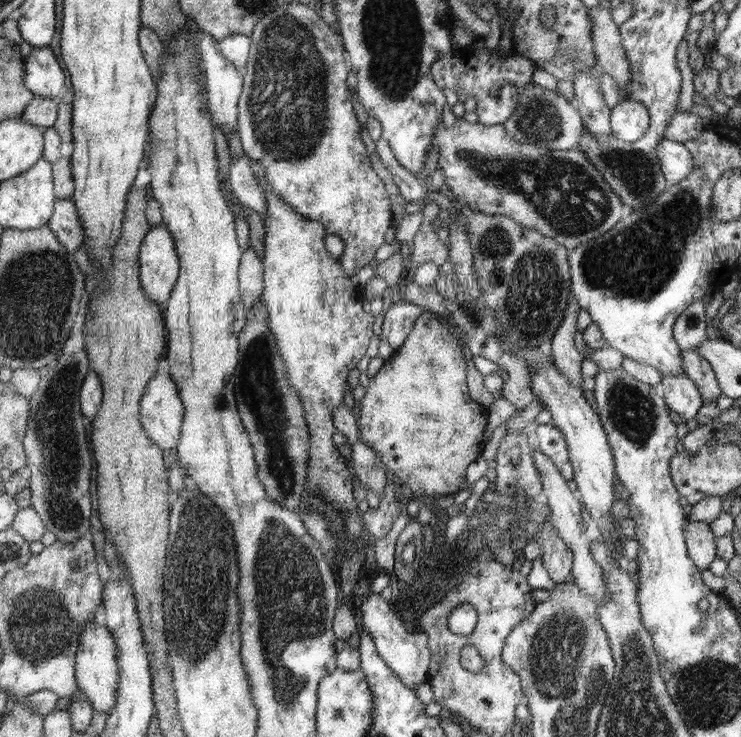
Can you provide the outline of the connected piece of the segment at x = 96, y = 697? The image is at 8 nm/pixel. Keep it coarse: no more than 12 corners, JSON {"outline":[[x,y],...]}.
{"outline":[[90,620],[75,664],[95,712],[117,704],[119,664],[111,629]]}

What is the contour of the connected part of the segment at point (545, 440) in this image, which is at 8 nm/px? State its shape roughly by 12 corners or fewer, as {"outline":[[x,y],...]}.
{"outline":[[538,425],[537,449],[574,478],[567,439],[559,428]]}

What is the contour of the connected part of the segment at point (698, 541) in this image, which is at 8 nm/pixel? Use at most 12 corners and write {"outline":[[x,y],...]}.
{"outline":[[688,521],[691,560],[708,570],[717,558],[712,526]]}

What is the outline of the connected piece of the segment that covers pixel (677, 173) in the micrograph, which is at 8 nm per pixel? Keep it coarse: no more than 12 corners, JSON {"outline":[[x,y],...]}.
{"outline":[[662,139],[658,156],[669,185],[694,169],[686,144]]}

